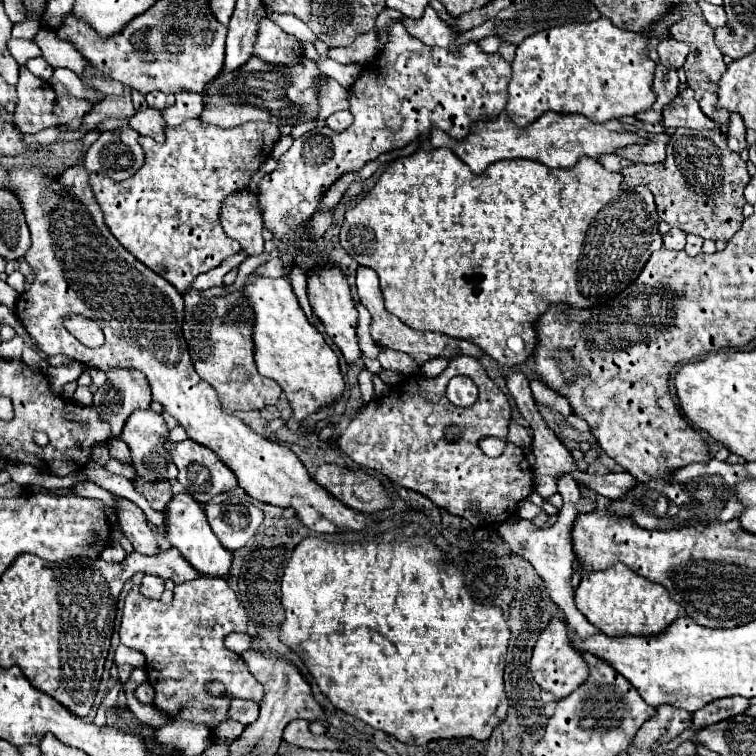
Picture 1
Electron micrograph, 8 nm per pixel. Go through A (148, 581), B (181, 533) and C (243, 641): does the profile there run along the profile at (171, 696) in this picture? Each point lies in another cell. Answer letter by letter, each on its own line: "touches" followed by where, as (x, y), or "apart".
A: touches (147, 596)
B: touches (211, 576)
C: touches (227, 646)

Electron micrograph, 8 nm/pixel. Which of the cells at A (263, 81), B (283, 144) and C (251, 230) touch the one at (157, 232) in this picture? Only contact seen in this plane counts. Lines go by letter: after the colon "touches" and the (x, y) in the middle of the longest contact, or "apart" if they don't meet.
A: touches (238, 125)
B: touches (273, 146)
C: touches (220, 218)

